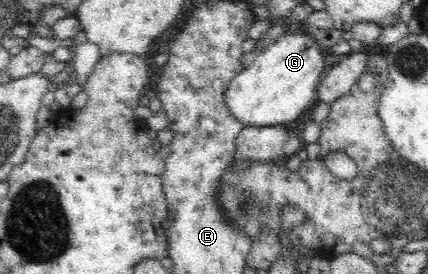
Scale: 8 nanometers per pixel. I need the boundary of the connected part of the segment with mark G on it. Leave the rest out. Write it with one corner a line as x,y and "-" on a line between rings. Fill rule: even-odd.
286,32
266,46
251,65
244,68
225,88
225,107
231,116
247,127
268,127
297,120
305,108
313,105
316,90
325,70
325,49
309,35

